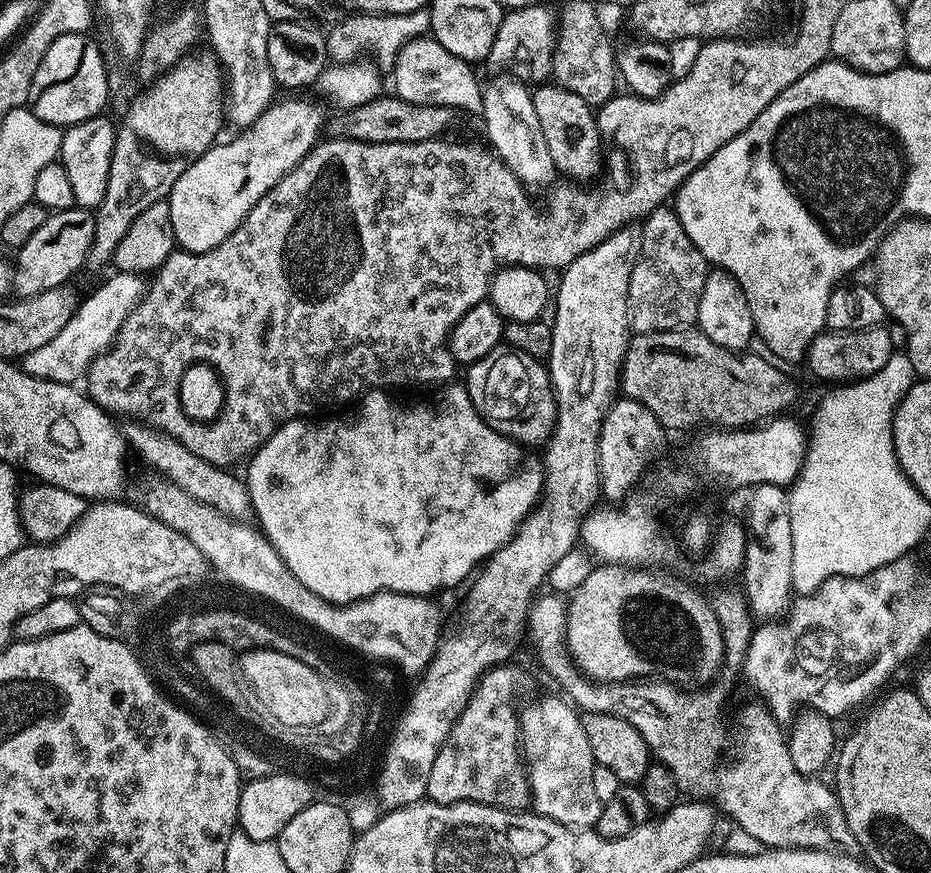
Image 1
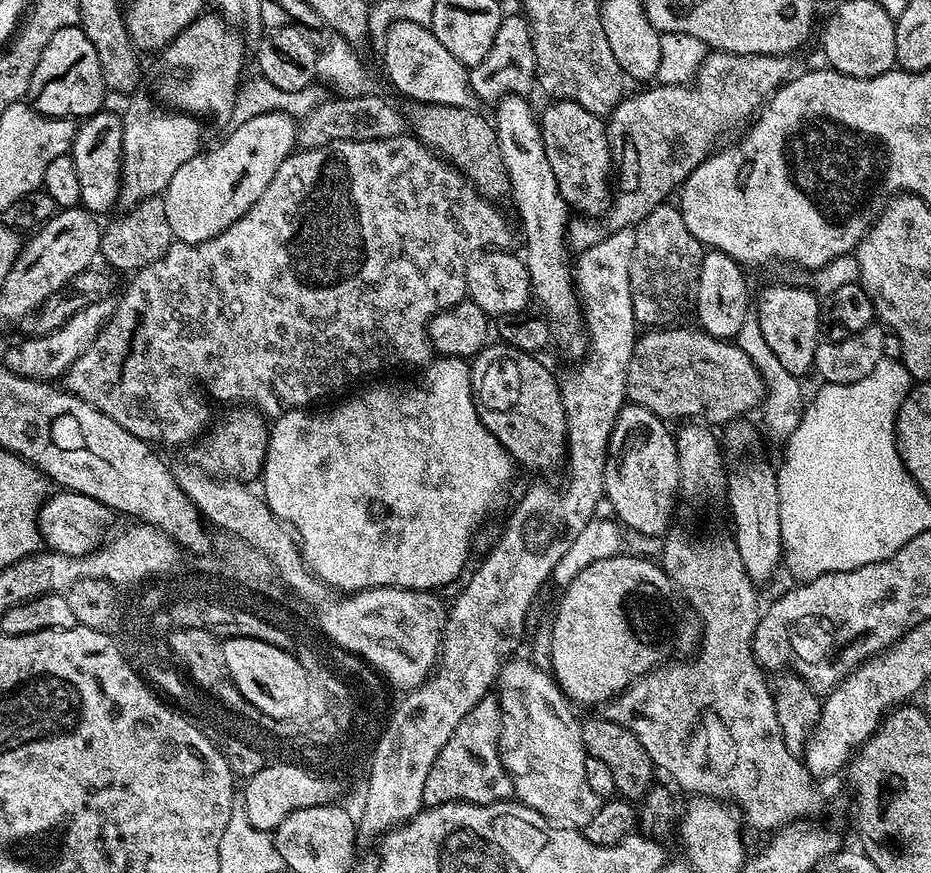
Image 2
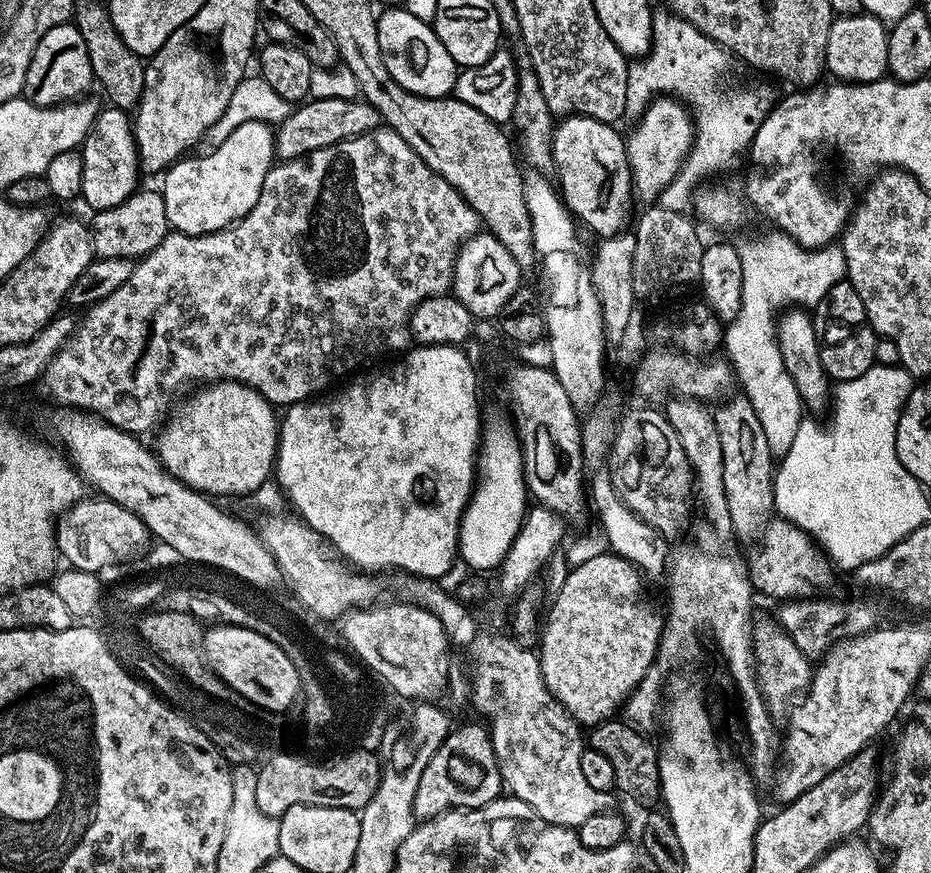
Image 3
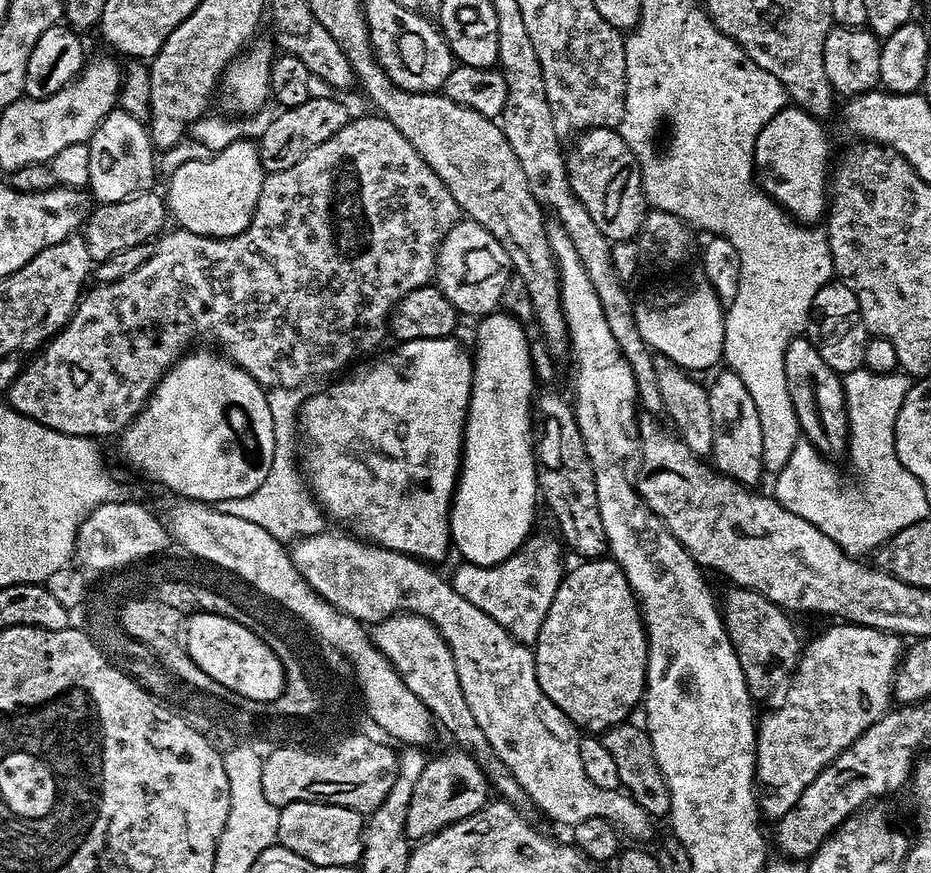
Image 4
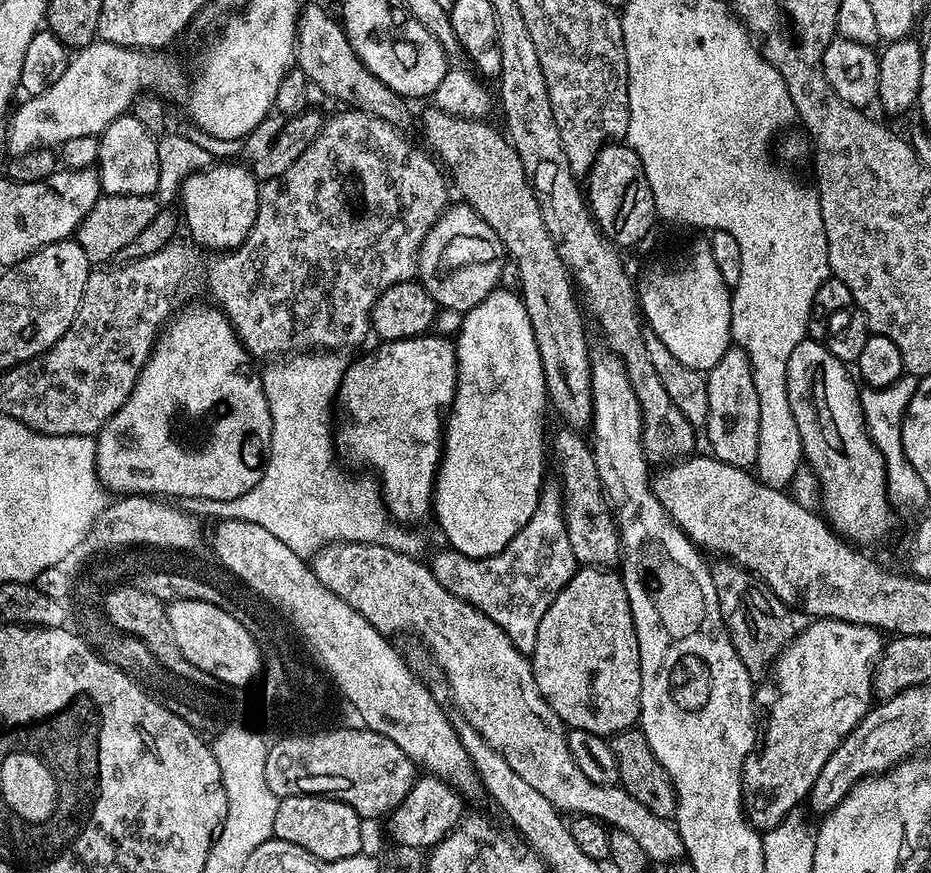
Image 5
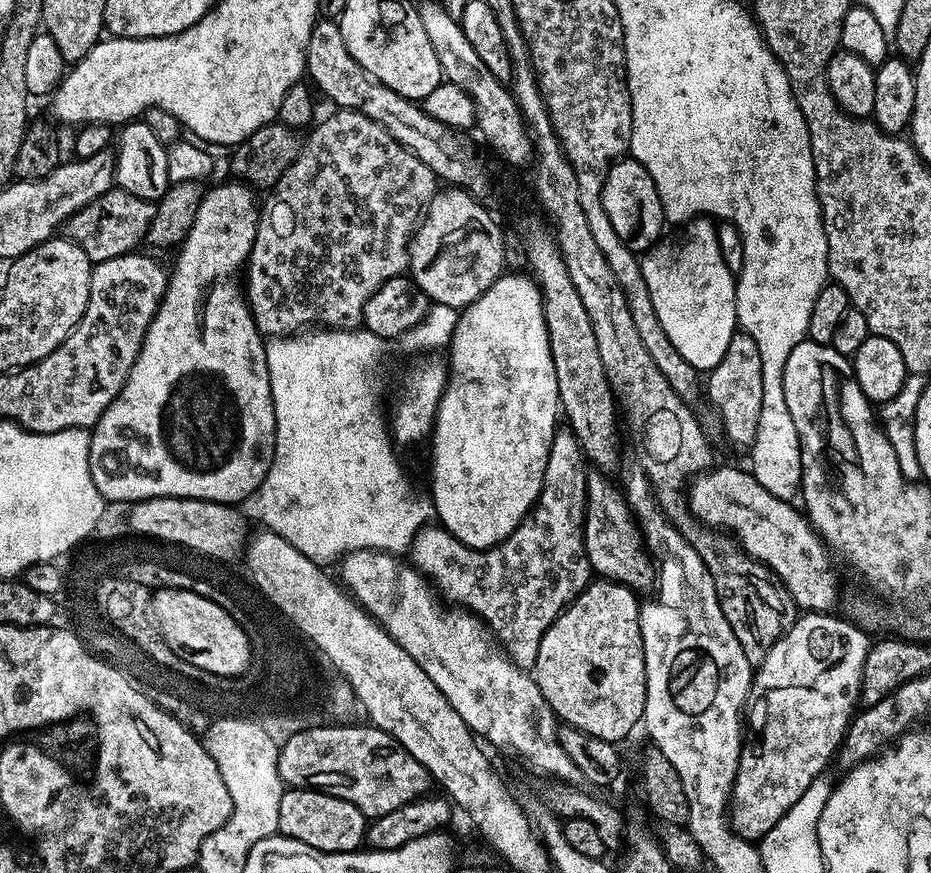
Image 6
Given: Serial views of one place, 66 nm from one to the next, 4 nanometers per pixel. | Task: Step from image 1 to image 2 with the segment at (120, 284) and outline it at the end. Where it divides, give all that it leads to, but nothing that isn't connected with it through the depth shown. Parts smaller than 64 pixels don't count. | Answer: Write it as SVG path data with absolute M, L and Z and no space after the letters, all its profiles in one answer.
M111 299L98 302L94 306L86 306L86 310L78 310L78 314L74 314L74 318L70 318L70 322L66 322L66 326L53 332L32 334L29 340L20 340L17 344L10 345L2 356L6 370L10 370L22 378L45 382L52 382L63 377L69 366L88 349L90 342L94 342L94 338L98 338L98 334L104 329L104 323L112 315L113 307Z

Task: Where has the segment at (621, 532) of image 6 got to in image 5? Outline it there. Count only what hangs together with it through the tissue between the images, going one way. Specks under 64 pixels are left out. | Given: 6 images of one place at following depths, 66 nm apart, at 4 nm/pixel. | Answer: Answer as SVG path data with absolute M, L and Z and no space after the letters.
M563 430L556 436L556 441L551 441L550 448L556 451L556 460L560 463L559 483L562 485L564 494L564 521L566 522L566 532L570 534L570 546L574 550L574 558L577 565L591 566L594 568L613 567L612 563L621 559L620 531L616 529L616 517L612 511L612 506L608 502L608 497L604 495L604 487L598 478L598 466L594 462L594 454L589 441L584 440L579 431Z

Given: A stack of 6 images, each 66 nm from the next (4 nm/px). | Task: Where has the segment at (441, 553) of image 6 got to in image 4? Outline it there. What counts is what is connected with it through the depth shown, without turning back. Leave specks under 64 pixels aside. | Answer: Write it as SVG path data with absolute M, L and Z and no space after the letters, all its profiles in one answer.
M529 535L524 547L493 568L460 562L456 573L450 576L454 590L458 590L466 602L474 602L478 610L490 614L498 626L507 630L518 643L527 646L535 645L538 630L546 618L546 610L550 610L550 602L554 602L554 594L558 594L558 586L566 575L565 549L561 541L555 535L536 535Z

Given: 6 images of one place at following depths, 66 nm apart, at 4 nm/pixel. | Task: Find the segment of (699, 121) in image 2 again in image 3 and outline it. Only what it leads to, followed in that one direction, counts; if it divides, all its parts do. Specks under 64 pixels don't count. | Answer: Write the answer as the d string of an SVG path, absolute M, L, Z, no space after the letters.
M657 98L640 113L632 133L627 133L628 161L634 177L634 196L641 205L648 206L659 201L662 190L684 165L688 151L692 149L692 139L696 137L696 126L691 111L675 98Z

